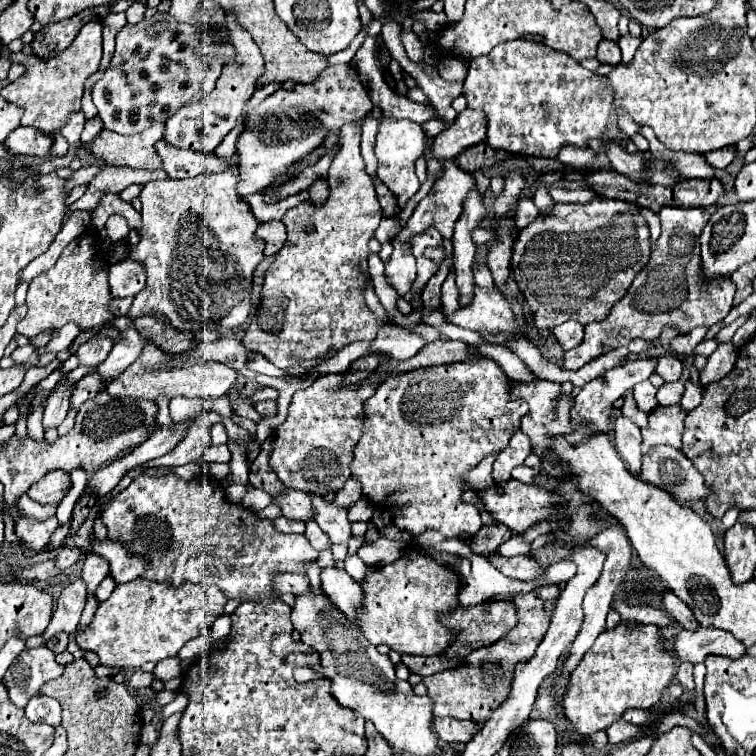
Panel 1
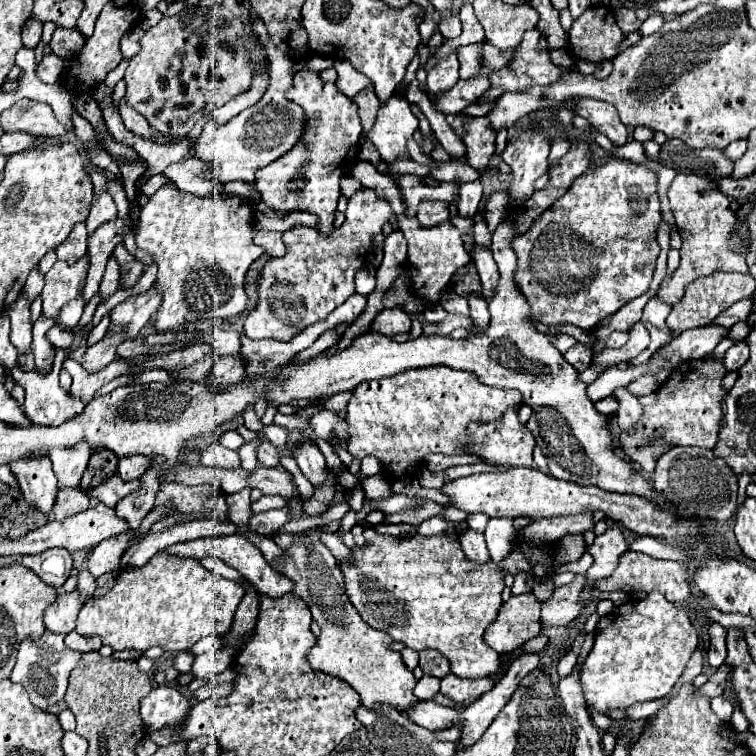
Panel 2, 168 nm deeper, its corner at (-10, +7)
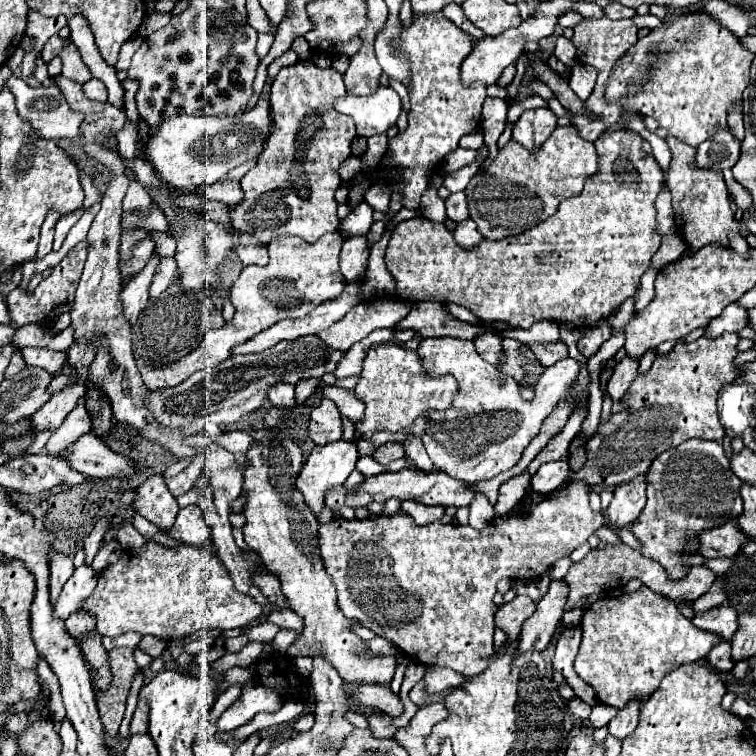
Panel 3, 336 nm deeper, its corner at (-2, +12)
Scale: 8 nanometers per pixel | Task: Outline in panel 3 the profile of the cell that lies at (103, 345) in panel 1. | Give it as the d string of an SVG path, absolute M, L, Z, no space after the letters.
M161 258L159 266L155 270L155 278L153 278L149 296L157 298L161 292L165 292L169 288L171 280L175 278L175 274L177 274L177 260L175 258Z

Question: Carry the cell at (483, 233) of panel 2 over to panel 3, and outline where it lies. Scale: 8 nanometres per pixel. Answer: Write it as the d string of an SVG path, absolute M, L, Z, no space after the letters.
M465 192L451 194L445 200L445 210L447 210L447 218L453 220L453 222L467 220L469 218L469 212L467 212L467 202L465 202Z

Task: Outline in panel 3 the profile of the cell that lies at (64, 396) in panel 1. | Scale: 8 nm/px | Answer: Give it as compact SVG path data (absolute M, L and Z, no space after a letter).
M153 252L149 262L145 264L145 268L121 290L123 312L125 312L131 326L137 322L139 312L145 308L145 304L149 300L149 284L153 280L153 274L155 274L155 268L157 268L159 260L161 260L161 256L157 252Z

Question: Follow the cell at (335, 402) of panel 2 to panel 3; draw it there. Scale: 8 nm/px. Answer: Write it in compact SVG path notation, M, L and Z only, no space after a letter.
M323 400L309 416L309 436L315 444L327 444L343 436L343 422L337 406L331 400Z

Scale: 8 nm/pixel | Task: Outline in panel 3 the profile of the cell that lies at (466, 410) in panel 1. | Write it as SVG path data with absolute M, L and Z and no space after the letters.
M389 340L389 342L373 344L371 348L367 348L365 358L363 358L361 380L355 392L367 406L365 420L355 426L355 432L361 438L369 438L375 430L403 432L423 412L449 408L457 392L457 382L453 376L429 378L423 370L423 364L417 352L405 350L403 346Z

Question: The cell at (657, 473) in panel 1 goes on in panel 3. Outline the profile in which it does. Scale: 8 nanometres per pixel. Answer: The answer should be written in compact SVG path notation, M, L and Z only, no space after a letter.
M693 438L657 456L647 472L647 506L643 508L643 512L637 516L637 520L631 526L633 536L641 542L641 554L645 558L657 560L665 568L667 578L671 580L679 580L687 576L689 564L683 562L683 556L699 554L699 544L695 544L695 536L699 532L705 532L707 528L715 528L719 524L733 522L741 516L743 512L743 502L739 496L741 484L743 482L731 472L729 460L719 442Z

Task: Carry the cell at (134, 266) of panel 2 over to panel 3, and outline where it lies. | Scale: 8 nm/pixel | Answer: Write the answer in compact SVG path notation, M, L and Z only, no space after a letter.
M129 228L121 234L121 276L133 278L147 264L155 250L151 232L145 228Z

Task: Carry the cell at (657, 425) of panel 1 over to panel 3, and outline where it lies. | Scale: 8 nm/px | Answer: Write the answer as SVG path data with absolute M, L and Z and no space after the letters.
M723 332L723 336L715 340L705 334L695 342L677 344L665 356L657 356L651 370L633 380L627 396L623 396L623 410L613 414L597 430L595 438L589 440L595 440L595 446L593 456L587 454L585 466L575 472L567 462L543 464L531 478L533 490L549 494L569 480L585 480L589 486L619 486L637 474L645 474L661 452L689 438L721 440L725 428L717 414L717 394L743 374L743 368L735 366L737 342L739 334Z

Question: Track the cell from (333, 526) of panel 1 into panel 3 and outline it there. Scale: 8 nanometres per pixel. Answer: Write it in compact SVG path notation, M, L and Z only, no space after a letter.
M275 382L267 390L267 398L271 400L271 404L275 408L283 408L287 414L291 414L295 410L295 386L293 384Z

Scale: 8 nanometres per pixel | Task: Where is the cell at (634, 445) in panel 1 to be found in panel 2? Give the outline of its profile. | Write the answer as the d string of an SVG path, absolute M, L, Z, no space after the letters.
M619 387L615 391L615 397L619 399L619 411L617 411L619 427L623 431L637 429L637 425L639 425L639 421L643 417L643 405L639 403L639 399L635 395L631 395L625 387Z

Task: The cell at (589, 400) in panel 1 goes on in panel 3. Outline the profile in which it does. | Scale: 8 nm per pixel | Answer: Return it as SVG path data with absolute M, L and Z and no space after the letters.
M731 302L721 316L717 316L715 320L711 320L711 324L707 326L707 334L717 338L723 332L741 332L743 328L747 328L747 310L739 304L739 302Z

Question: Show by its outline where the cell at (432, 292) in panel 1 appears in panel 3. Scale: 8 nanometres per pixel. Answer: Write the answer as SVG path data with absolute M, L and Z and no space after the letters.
M363 200L353 212L349 212L347 218L341 220L341 228L349 230L351 236L365 236L373 224L373 208Z

